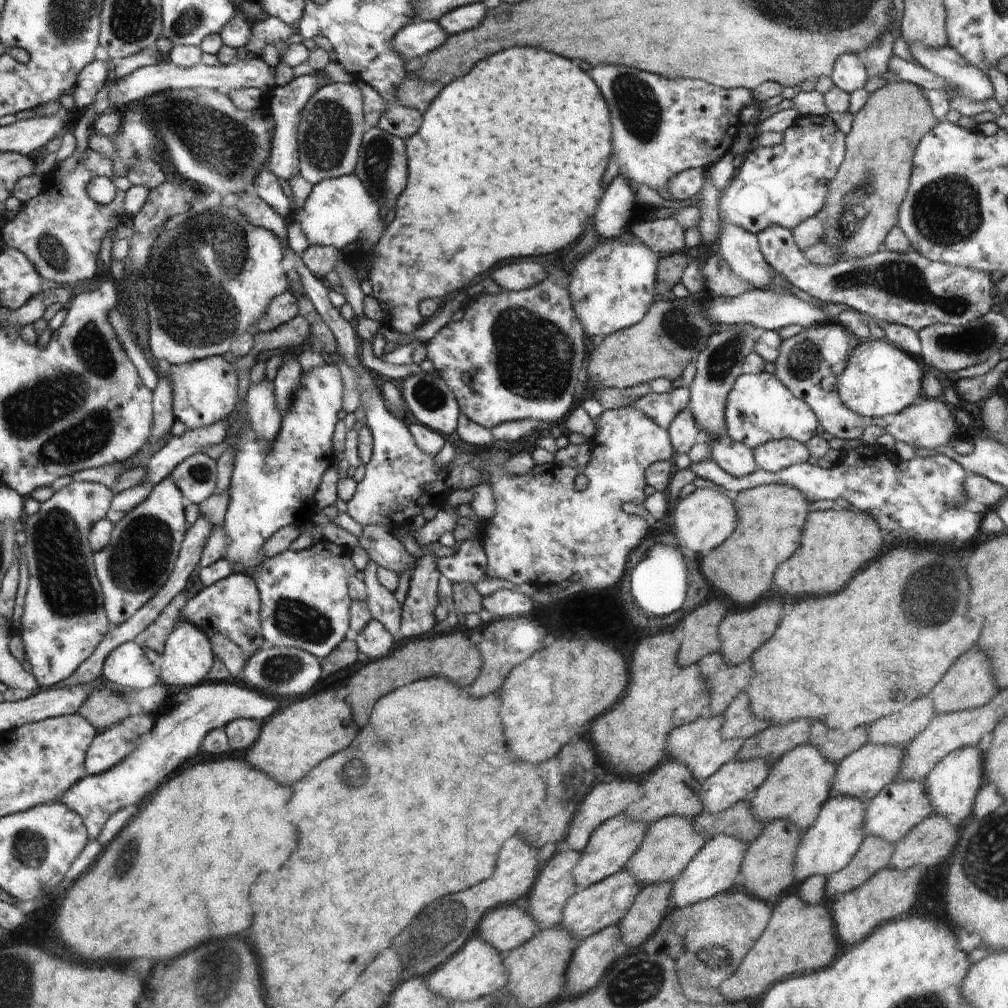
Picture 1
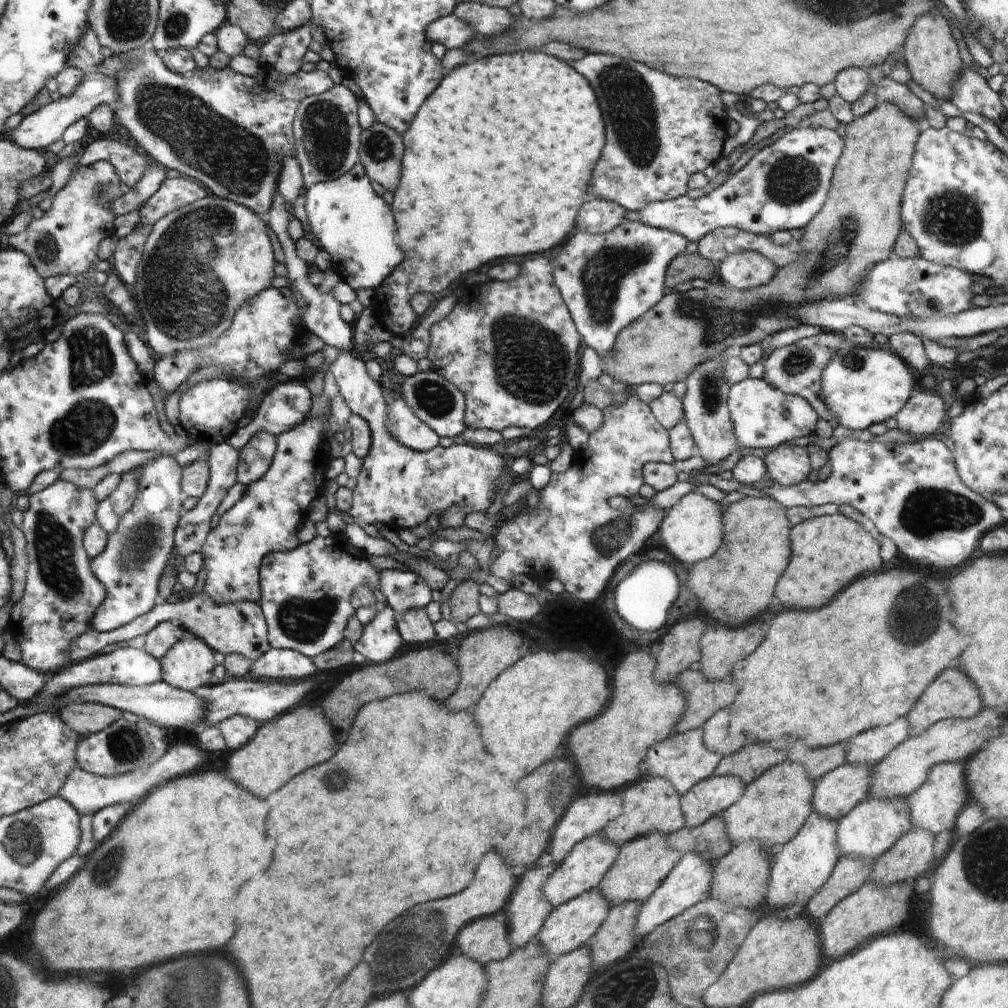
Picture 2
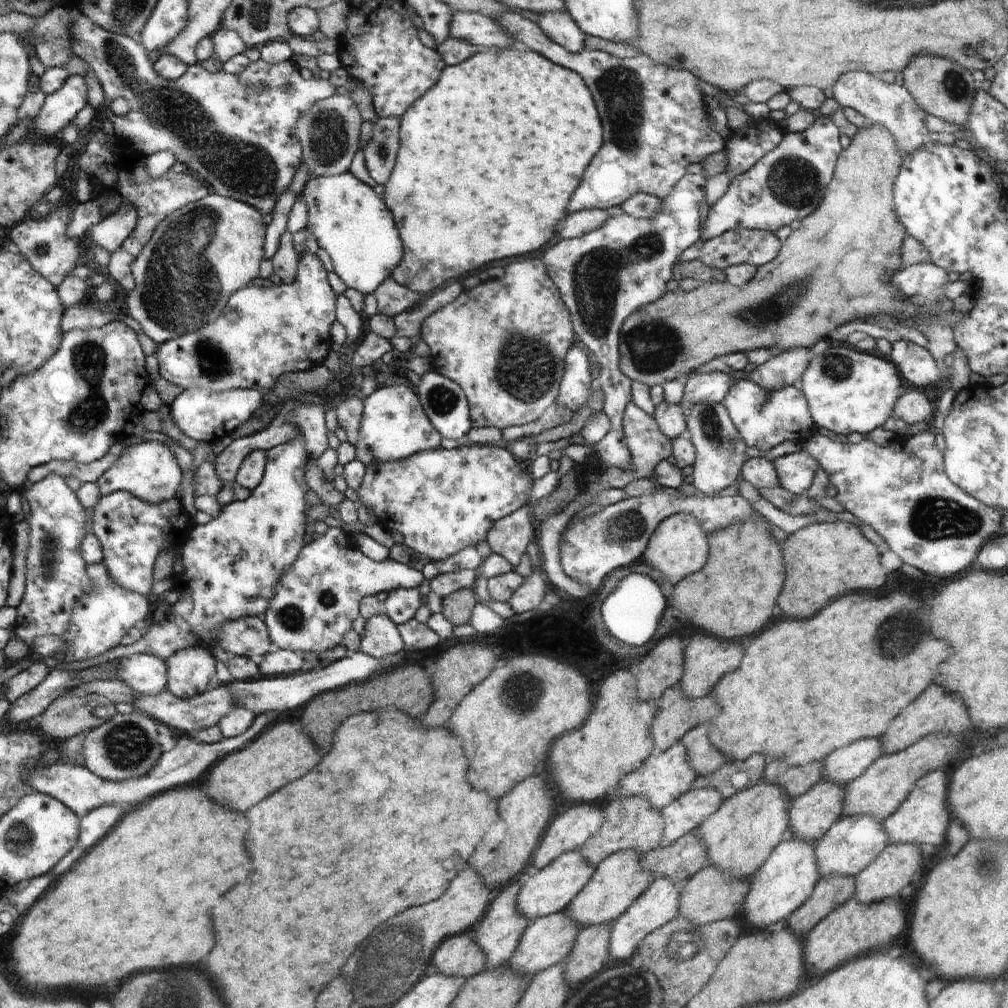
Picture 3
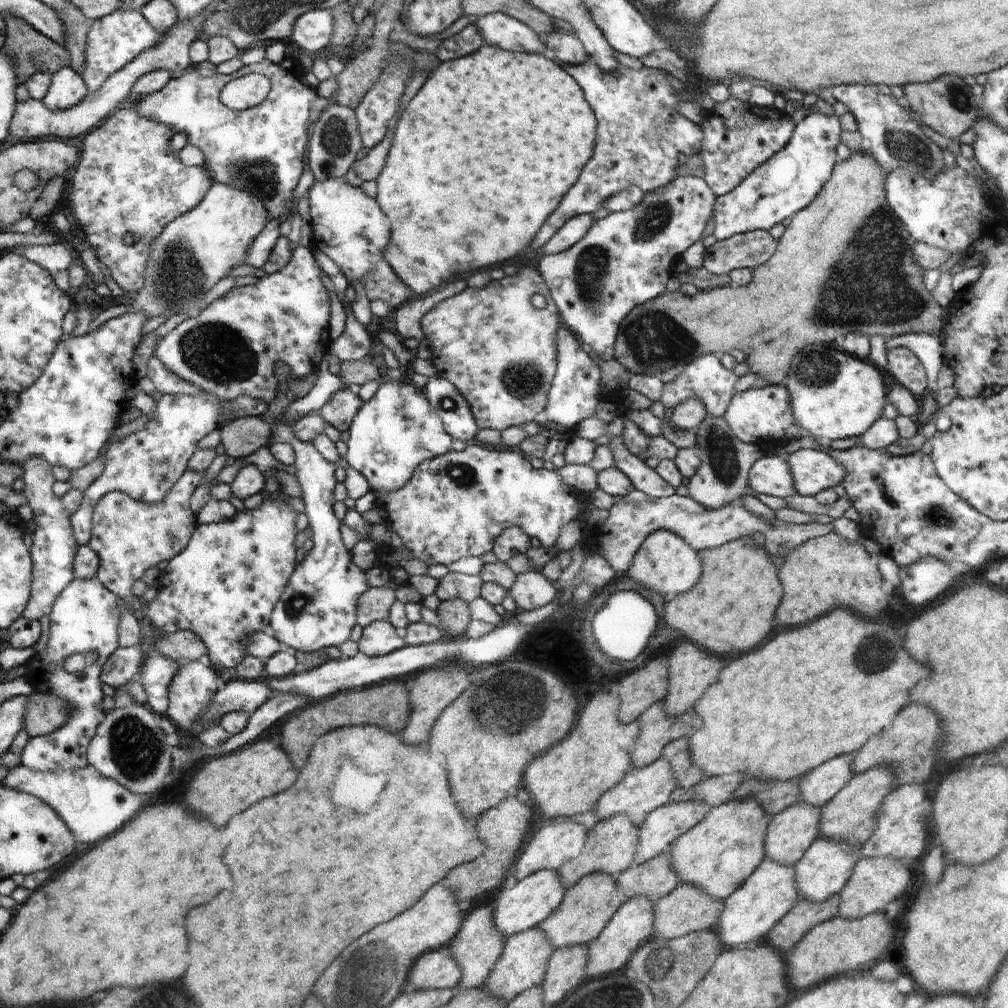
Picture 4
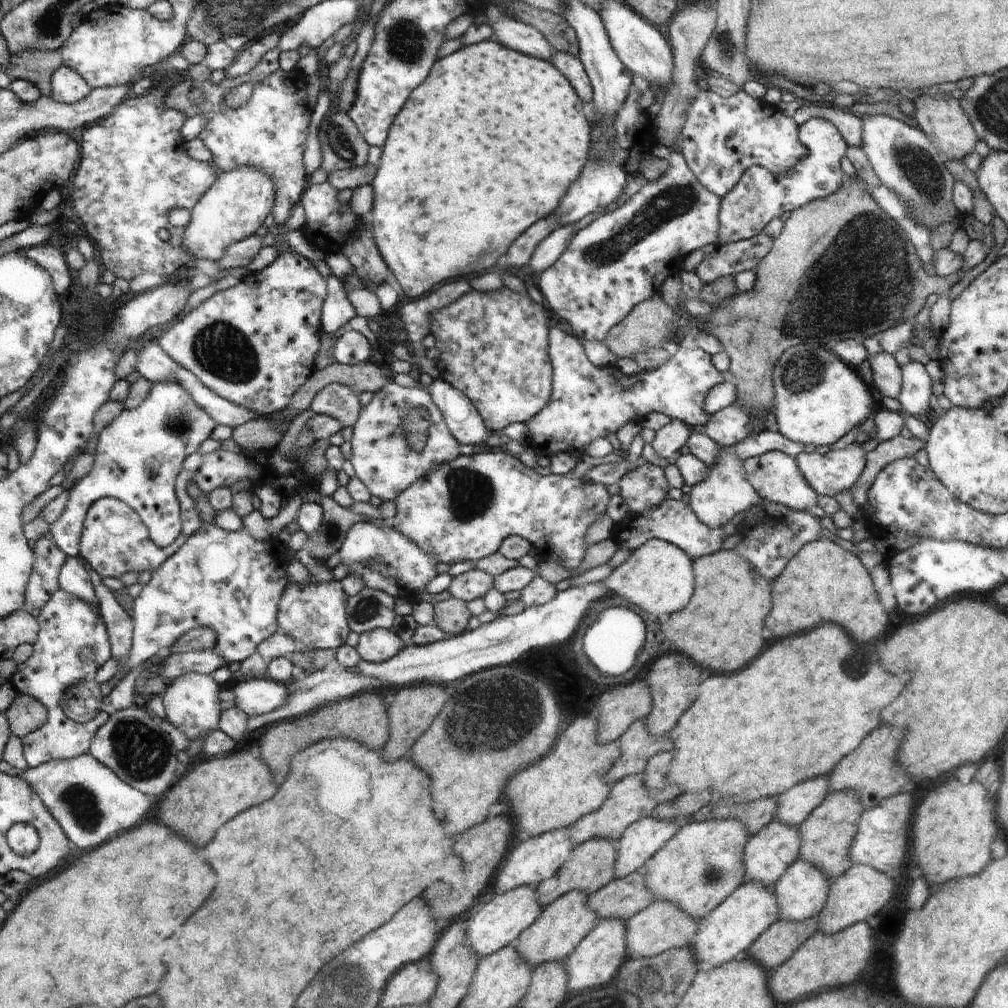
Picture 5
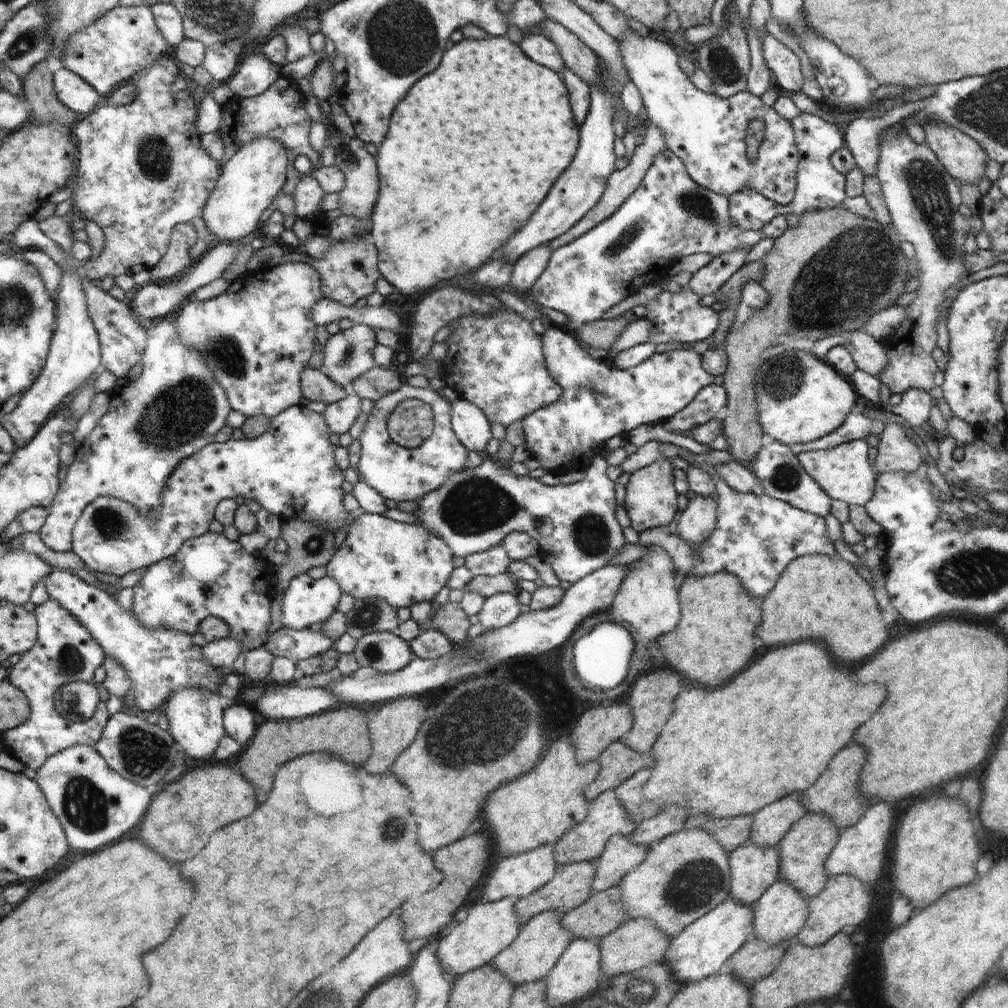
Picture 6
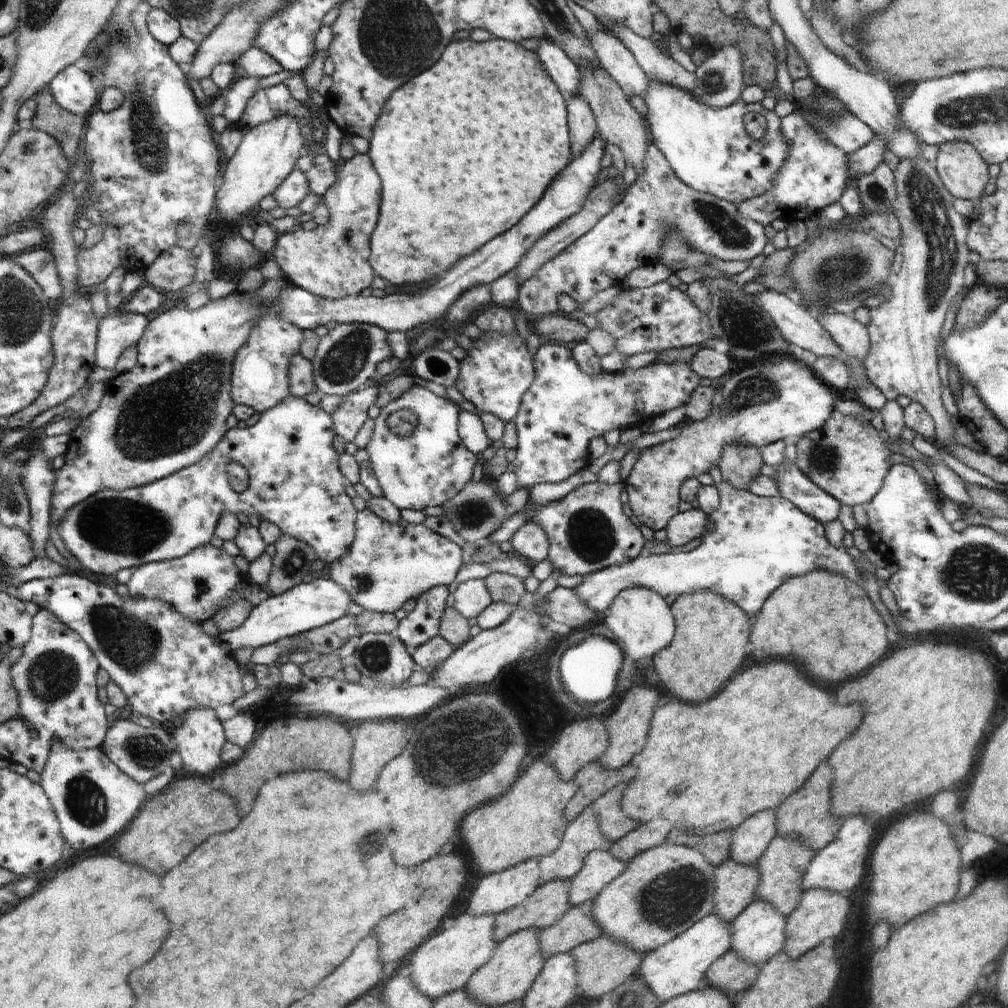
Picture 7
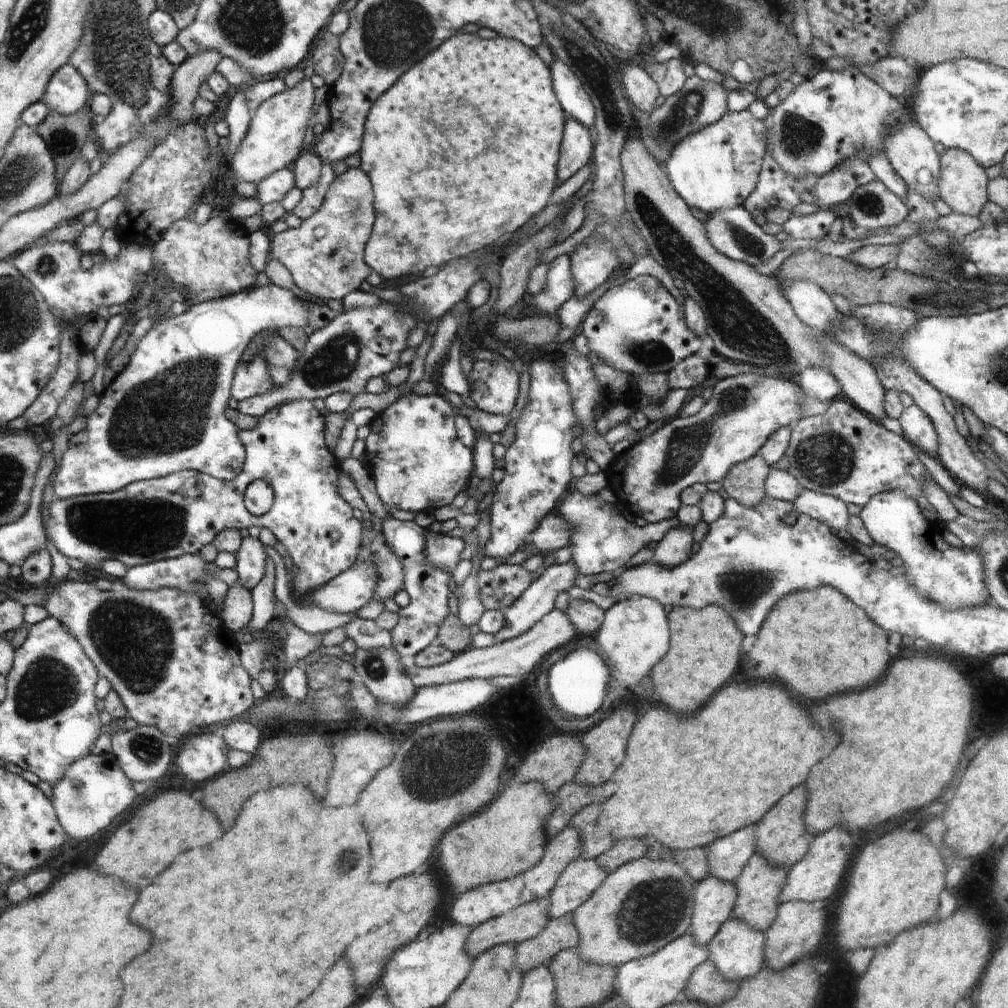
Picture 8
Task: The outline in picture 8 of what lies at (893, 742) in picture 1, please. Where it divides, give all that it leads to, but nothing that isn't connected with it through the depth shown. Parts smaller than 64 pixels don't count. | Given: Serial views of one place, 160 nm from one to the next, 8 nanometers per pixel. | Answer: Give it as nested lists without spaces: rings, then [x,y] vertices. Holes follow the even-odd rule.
[[[753,826],[741,828],[740,831],[713,840],[706,847],[710,876],[730,884],[735,882],[744,864],[756,852],[756,834],[752,828]]]

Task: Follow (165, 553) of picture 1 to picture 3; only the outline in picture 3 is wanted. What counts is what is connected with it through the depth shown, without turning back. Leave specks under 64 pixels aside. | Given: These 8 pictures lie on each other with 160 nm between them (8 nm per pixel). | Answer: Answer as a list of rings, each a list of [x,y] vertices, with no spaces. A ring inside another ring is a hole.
[[[144,440],[126,448],[118,460],[102,474],[100,482],[102,495],[126,490],[148,504],[158,505],[174,497],[180,480],[183,480],[180,462],[170,447],[158,441]],[[102,561],[88,566],[91,584],[75,601],[73,616],[69,628],[63,634],[69,644],[65,653],[72,654],[75,660],[90,660],[118,646],[122,637],[135,625],[146,625],[152,617],[149,596],[131,591],[119,585],[109,572],[107,564]]]

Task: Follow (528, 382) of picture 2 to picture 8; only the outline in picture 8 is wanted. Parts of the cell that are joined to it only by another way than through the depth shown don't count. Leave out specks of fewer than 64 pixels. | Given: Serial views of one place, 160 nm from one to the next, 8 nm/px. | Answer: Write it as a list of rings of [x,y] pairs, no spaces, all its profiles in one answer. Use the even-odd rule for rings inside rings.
[[[505,357],[498,358],[498,360],[476,360],[473,363],[473,370],[470,370],[467,378],[468,394],[474,400],[474,404],[480,410],[494,414],[508,417],[508,414],[514,410],[516,406],[516,398],[518,398],[518,372],[514,370],[512,362],[508,362]]]

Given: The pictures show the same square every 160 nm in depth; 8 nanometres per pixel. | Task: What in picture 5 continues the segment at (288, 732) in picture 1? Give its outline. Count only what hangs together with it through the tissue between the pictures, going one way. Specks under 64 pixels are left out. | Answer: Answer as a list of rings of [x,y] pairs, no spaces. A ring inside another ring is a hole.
[[[255,748],[252,751],[232,750],[231,753],[198,764],[196,768],[183,775],[176,786],[170,788],[166,792],[166,796],[162,797],[164,802],[160,804],[160,818],[166,820],[166,824],[170,824],[170,828],[180,828],[178,832],[182,832],[182,836],[190,836],[190,840],[194,840],[194,844],[198,844],[198,846],[210,844],[210,840],[214,840],[216,830],[220,826],[224,826],[228,820],[232,820],[242,810],[256,806],[276,794],[276,784],[272,782],[274,774],[259,756],[260,754],[255,752]]]

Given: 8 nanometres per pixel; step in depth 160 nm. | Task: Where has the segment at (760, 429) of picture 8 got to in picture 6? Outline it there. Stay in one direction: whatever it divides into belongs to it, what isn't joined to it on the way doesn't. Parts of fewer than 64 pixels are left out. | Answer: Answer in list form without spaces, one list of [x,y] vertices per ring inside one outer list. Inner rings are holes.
[[[796,350],[769,358],[755,370],[753,387],[763,431],[785,445],[812,442],[834,432],[856,404],[856,392],[844,375],[808,351]],[[660,459],[634,471],[625,486],[624,508],[630,518],[631,527],[636,532],[644,532],[654,527],[668,526],[678,510],[678,493],[673,481],[673,466]]]

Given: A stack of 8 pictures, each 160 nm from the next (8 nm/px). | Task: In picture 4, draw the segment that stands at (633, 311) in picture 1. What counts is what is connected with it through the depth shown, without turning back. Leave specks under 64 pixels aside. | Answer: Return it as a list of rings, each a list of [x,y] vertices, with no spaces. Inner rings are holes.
[[[695,175],[678,176],[658,191],[646,194],[643,202],[633,209],[614,211],[604,218],[596,219],[586,236],[570,248],[543,256],[538,270],[560,309],[562,324],[588,344],[600,361],[615,358],[614,343],[618,326],[630,310],[666,291],[666,279],[671,275],[672,263],[693,242],[700,241],[716,199],[717,196],[703,178]],[[614,435],[607,446],[612,451],[615,467],[629,477],[635,490],[652,498],[666,498],[675,493],[675,488],[672,488],[654,469],[648,467],[645,461],[627,449],[620,435]]]

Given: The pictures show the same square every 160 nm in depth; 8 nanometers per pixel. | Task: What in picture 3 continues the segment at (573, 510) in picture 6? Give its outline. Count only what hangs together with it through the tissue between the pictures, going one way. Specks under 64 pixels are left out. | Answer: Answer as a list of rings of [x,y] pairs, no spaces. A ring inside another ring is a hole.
[[[470,445],[453,449],[437,448],[422,451],[416,455],[397,461],[378,461],[365,467],[365,475],[357,488],[357,506],[363,504],[372,512],[385,531],[400,532],[404,544],[410,549],[428,556],[436,562],[454,556],[463,548],[476,547],[485,538],[486,531],[498,519],[508,516],[528,500],[532,486],[531,474],[522,474],[520,464],[514,456],[504,450],[504,445]]]

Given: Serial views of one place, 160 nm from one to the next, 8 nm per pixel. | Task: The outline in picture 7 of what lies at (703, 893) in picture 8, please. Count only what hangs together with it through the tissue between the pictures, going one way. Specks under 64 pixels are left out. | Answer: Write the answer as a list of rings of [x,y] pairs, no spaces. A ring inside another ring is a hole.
[[[732,858],[716,867],[714,913],[730,924],[757,899],[759,870],[756,864],[740,864]]]

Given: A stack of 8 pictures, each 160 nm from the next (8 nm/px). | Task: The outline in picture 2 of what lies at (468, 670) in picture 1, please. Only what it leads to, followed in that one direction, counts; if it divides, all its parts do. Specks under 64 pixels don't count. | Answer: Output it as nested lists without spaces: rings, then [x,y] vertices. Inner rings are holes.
[[[442,643],[430,644],[408,650],[379,663],[368,662],[354,672],[350,671],[326,696],[322,703],[322,712],[329,718],[338,744],[342,744],[349,737],[354,720],[366,703],[408,691],[426,691],[437,701],[446,700],[448,696],[455,694],[460,680],[457,660],[446,653]]]

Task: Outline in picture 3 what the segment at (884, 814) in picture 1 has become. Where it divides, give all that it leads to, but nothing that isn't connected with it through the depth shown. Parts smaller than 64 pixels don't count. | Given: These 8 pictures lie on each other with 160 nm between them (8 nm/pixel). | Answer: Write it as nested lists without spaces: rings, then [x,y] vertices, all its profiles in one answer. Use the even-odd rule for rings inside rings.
[[[866,813],[844,815],[834,822],[814,846],[821,876],[838,873],[852,877],[860,871],[864,871],[874,859],[886,850],[890,843],[890,836],[883,824],[883,821]]]

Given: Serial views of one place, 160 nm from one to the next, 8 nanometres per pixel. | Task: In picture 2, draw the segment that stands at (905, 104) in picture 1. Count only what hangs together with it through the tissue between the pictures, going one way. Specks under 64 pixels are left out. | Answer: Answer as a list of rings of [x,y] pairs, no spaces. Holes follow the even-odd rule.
[[[878,103],[875,107],[864,116],[852,119],[847,124],[845,135],[845,146],[841,152],[840,158],[836,163],[834,174],[831,180],[831,187],[827,194],[826,202],[817,215],[805,226],[804,235],[798,241],[800,247],[802,247],[801,256],[792,264],[786,267],[779,267],[774,278],[768,284],[762,284],[758,288],[752,288],[752,290],[736,291],[718,278],[709,282],[708,286],[703,289],[691,289],[684,292],[674,292],[665,294],[662,298],[662,304],[658,304],[658,308],[654,308],[654,312],[650,312],[650,316],[646,316],[646,320],[636,320],[634,323],[630,323],[626,327],[626,332],[622,332],[622,336],[617,336],[616,342],[613,344],[613,348],[604,354],[602,361],[602,368],[604,375],[610,375],[615,381],[619,381],[628,388],[635,388],[638,385],[644,383],[656,383],[663,387],[674,382],[685,381],[694,370],[696,370],[698,364],[704,363],[705,360],[713,359],[715,356],[722,355],[724,352],[737,351],[738,348],[742,348],[746,345],[751,345],[755,342],[761,342],[766,336],[774,335],[780,330],[784,330],[792,327],[789,324],[789,320],[792,318],[791,313],[784,313],[780,304],[793,304],[799,305],[802,301],[823,301],[824,299],[830,299],[828,296],[832,296],[832,299],[844,299],[849,296],[849,293],[853,291],[855,284],[861,279],[862,275],[865,275],[869,268],[884,260],[886,257],[893,254],[894,243],[897,242],[898,235],[904,230],[904,225],[901,219],[901,204],[904,202],[905,184],[909,178],[911,167],[913,166],[914,154],[916,152],[917,140],[920,138],[922,120],[919,120],[908,113],[905,113],[898,105],[894,103]]]

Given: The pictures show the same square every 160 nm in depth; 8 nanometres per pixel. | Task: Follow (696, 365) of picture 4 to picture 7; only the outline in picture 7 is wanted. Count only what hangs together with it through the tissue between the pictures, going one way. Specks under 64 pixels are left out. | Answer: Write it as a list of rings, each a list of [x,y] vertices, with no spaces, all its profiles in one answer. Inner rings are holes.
[[[542,342],[533,357],[535,379],[524,396],[520,412],[515,420],[518,445],[516,466],[520,487],[534,486],[540,482],[560,482],[570,474],[588,466],[588,444],[596,436],[604,436],[608,431],[618,431],[624,427],[641,425],[653,420],[668,410],[685,405],[698,386],[701,378],[691,369],[690,364],[680,361],[655,361],[647,366],[631,369],[630,367],[617,373],[604,370],[596,374],[588,374],[578,366],[573,354],[562,343]]]

